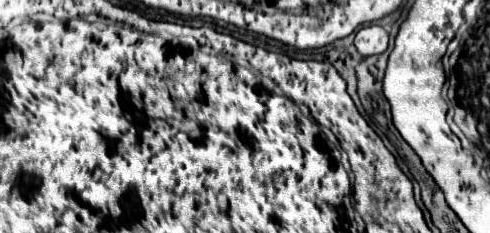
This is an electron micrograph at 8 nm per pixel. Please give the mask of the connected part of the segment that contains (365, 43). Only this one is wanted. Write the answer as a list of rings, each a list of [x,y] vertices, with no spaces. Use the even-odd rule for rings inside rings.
[[[367,25],[367,27],[361,27],[355,35],[355,47],[357,51],[363,55],[363,57],[369,57],[369,55],[379,55],[387,49],[387,31],[379,25]]]

